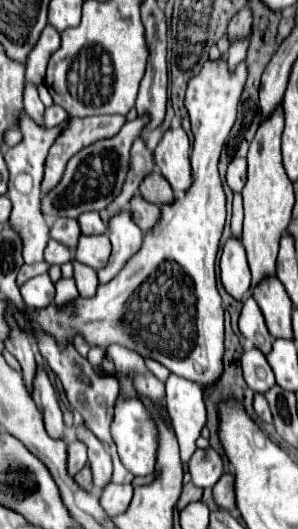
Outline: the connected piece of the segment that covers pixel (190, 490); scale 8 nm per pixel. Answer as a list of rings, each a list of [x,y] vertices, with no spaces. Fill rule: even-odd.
[[[186,483],[184,491],[180,495],[180,501],[178,501],[178,509],[184,509],[188,503],[194,503],[194,501],[200,501],[200,499],[202,499],[202,489],[194,487],[194,483]]]

